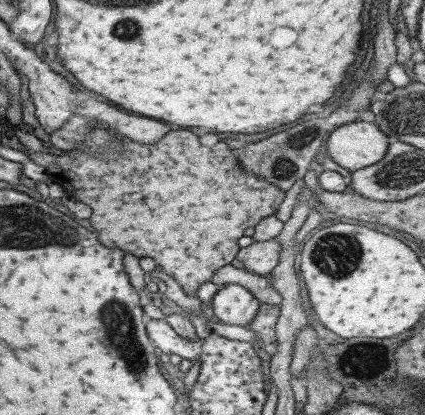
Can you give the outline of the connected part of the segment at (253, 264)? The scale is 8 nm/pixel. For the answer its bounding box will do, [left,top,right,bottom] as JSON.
[234,236,280,276]

